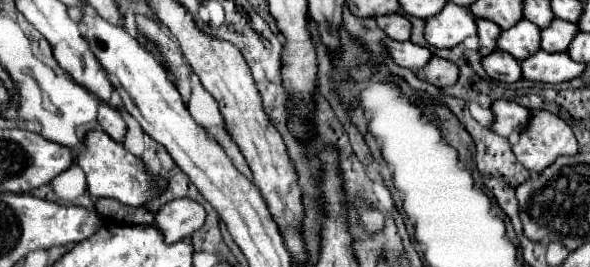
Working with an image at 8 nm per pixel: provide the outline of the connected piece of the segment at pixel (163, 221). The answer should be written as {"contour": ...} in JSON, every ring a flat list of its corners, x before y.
{"contour":[[173,199,157,211,155,225,163,231,167,243,181,241,183,237,193,235,205,223,205,209,193,199]]}

